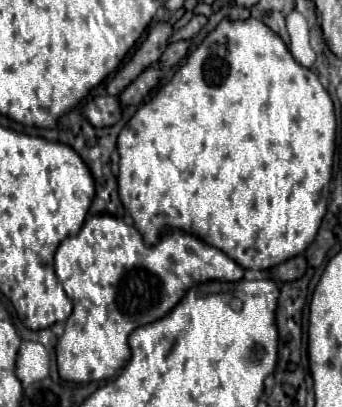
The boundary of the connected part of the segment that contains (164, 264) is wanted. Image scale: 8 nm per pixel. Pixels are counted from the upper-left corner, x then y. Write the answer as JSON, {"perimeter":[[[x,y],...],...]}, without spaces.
{"perimeter":[[[103,214],[91,216],[79,234],[63,240],[55,254],[55,274],[65,294],[73,302],[73,312],[67,318],[65,332],[55,348],[59,376],[71,382],[95,382],[115,376],[117,370],[127,364],[131,358],[127,338],[135,328],[163,318],[179,302],[187,288],[207,280],[241,280],[243,268],[227,254],[209,244],[203,244],[203,240],[199,240],[195,234],[173,228],[167,228],[167,236],[163,236],[155,246],[145,246],[141,234],[133,226],[127,226],[121,218]]]}

